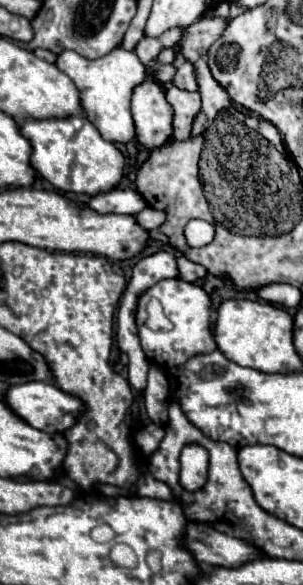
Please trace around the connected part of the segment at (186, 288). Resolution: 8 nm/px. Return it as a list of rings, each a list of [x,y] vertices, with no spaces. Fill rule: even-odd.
[[[181,278],[161,280],[161,282],[157,282],[155,286],[151,286],[149,290],[145,290],[145,292],[139,296],[139,300],[137,300],[137,314],[135,314],[135,316],[137,316],[137,326],[141,328],[141,330],[139,330],[139,336],[141,336],[141,348],[143,348],[145,356],[147,356],[153,364],[157,364],[157,366],[169,370],[169,368],[175,368],[175,366],[183,364],[185,360],[189,360],[189,358],[195,356],[195,354],[213,352],[217,346],[215,346],[213,334],[211,334],[211,330],[209,330],[209,320],[211,320],[211,308],[209,308],[209,306],[211,306],[211,300],[209,300],[207,292],[205,292],[203,288],[199,288],[199,286],[195,286],[195,284],[189,284],[189,282],[181,280]],[[149,298],[157,298],[157,300],[161,302],[165,316],[167,316],[167,318],[171,320],[171,324],[173,324],[173,328],[171,328],[169,332],[153,332],[153,330],[149,330],[149,328],[141,328],[141,326],[147,322],[145,304],[147,304]]]

